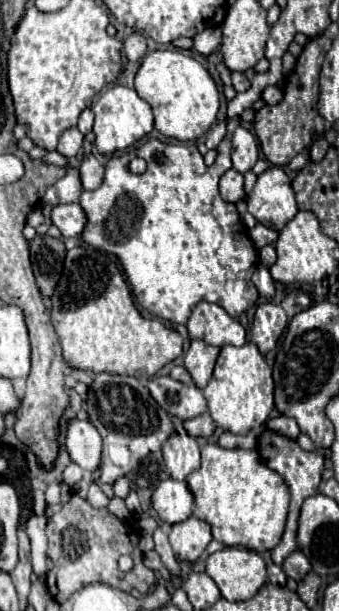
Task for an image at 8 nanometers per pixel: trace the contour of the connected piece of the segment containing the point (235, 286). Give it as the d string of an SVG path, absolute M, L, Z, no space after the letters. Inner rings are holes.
M225 138L219 148L217 148L217 158L215 158L215 164L211 168L207 168L203 164L203 156L199 154L197 146L195 144L165 144L165 142L159 142L159 140L147 140L143 146L139 146L135 150L135 156L143 158L147 162L147 170L139 176L131 174L129 172L129 162L131 162L131 154L117 154L113 156L107 166L105 166L105 178L103 178L103 184L97 188L97 190L91 190L91 192L83 192L81 194L81 208L85 212L85 218L87 218L87 226L83 228L83 234L81 234L81 240L93 248L99 248L103 252L109 252L109 254L115 254L121 264L123 264L123 270L127 274L127 280L131 284L131 290L133 290L133 296L135 300L153 316L159 316L163 320L169 320L169 322L175 322L175 324L185 324L191 310L195 308L197 302L201 300L207 300L207 302L215 302L219 306L223 306L223 310L227 310L227 314L231 314L233 318L239 318L247 308L251 308L259 294L257 294L257 288L253 286L251 282L251 274L253 274L253 268L255 268L255 262L257 262L257 250L253 246L253 242L249 240L247 236L247 228L241 224L241 218L239 218L239 212L235 208L235 204L231 202L223 202L221 194L219 194L219 178L231 168L231 142ZM155 154L165 154L165 162L157 162L155 160Z

